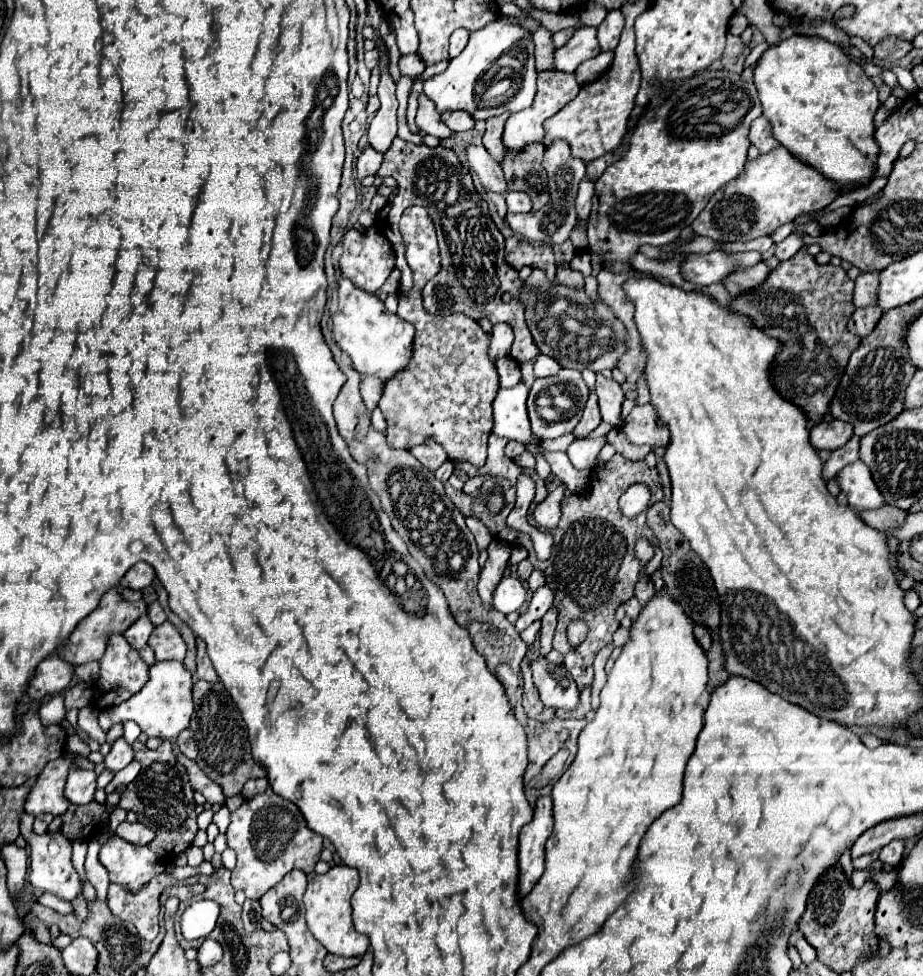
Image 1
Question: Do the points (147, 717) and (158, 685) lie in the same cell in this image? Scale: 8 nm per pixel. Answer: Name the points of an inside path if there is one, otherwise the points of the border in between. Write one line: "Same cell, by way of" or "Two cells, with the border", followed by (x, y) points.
Same cell, by way of (154, 701)

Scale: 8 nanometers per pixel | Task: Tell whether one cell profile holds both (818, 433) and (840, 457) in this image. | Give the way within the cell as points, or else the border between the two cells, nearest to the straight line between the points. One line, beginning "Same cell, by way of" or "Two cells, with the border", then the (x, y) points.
Two cells, with the border (831, 451), (837, 448), (841, 448), (841, 446), (845, 445), (850, 440), (850, 437), (853, 437), (854, 435)

